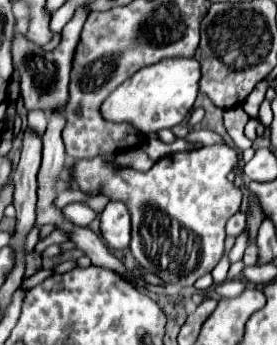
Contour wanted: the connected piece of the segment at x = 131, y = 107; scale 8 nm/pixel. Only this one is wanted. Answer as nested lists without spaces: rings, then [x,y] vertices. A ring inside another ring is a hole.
[[[175,57],[175,59],[163,59],[151,67],[145,67],[137,71],[131,79],[127,79],[123,85],[115,89],[115,95],[109,95],[103,103],[103,117],[109,121],[127,121],[135,127],[139,127],[143,133],[157,133],[161,129],[171,129],[177,123],[185,119],[185,115],[191,111],[197,95],[199,95],[199,81],[201,81],[201,63],[195,57]]]

